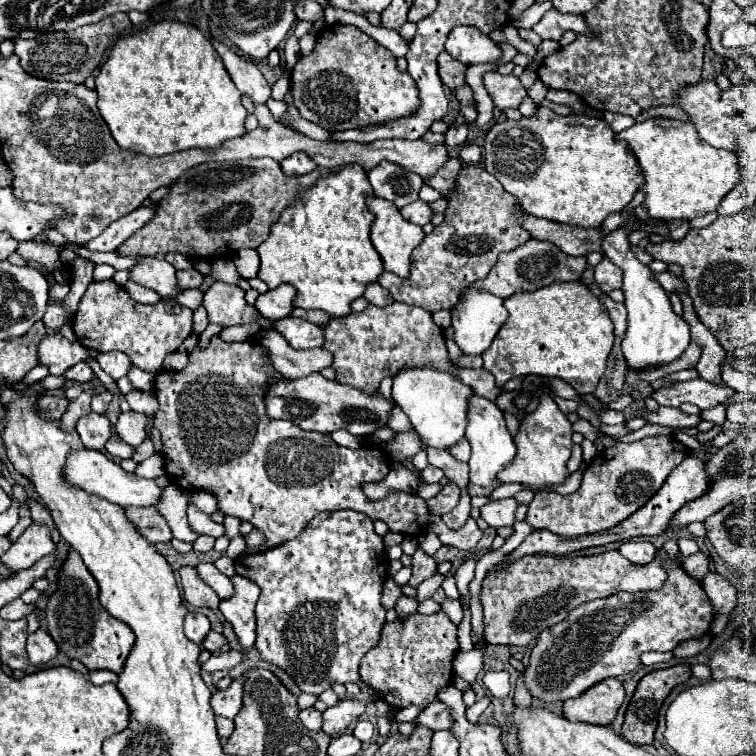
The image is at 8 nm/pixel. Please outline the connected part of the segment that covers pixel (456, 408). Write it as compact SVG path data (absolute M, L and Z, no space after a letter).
M401 367L393 375L393 401L409 417L415 431L431 445L447 449L463 439L467 427L467 397L473 391L461 383L457 375L433 367Z

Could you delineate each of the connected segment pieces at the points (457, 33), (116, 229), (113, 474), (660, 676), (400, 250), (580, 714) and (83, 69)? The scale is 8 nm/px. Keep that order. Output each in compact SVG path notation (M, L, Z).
M459 25L453 27L445 49L449 55L463 65L475 65L475 63L495 63L501 57L501 49L495 41L491 41L485 33L481 33L477 27Z
M157 203L131 211L129 215L121 217L119 221L113 221L99 237L91 239L85 247L91 251L115 251L137 229L141 229L145 223L149 223L155 217L155 211L157 211Z
M81 449L81 451L69 453L67 467L65 467L65 481L73 487L81 487L83 491L91 491L99 497L105 497L107 501L117 503L121 507L129 507L129 505L151 507L163 495L163 489L157 487L157 483L153 479L145 479L145 477L137 477L135 473L127 473L121 469L119 463L109 459L105 453L93 451L93 449Z
M683 663L683 665L675 665L675 667L667 667L667 669L657 669L657 671L651 671L647 673L637 689L635 689L635 695L633 699L629 701L629 707L627 707L627 713L625 713L625 723L623 723L623 737L629 741L629 743L635 743L635 745L645 745L645 743L653 743L653 733L657 729L657 713L659 713L659 707L661 703L665 701L665 697L673 691L675 685L681 685L681 683L687 683L691 677L691 665Z
M367 197L367 207L375 215L375 221L371 225L371 243L377 249L377 253L381 255L385 271L399 275L401 279L407 279L409 267L411 267L411 253L425 237L423 229L419 225L413 225L413 223L401 219L399 209L393 207L393 203L389 203L389 201L383 201L377 197Z
M609 677L593 685L589 691L585 691L585 695L565 701L563 717L569 721L589 725L609 725L615 719L623 699L625 699L623 685L615 677Z
M125 13L111 15L99 23L79 27L75 31L51 31L45 33L43 37L37 39L13 39L15 45L15 55L19 57L21 67L39 79L49 79L49 81L71 81L71 83L83 83L91 71L99 65L103 59L107 47L121 35L131 33L133 25Z

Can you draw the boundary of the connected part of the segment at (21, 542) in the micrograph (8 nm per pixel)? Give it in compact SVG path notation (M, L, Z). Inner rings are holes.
M33 523L11 545L11 549L1 555L1 563L7 569L11 569L11 573L17 573L31 567L35 561L49 555L53 549L55 549L55 543L49 537L49 529Z

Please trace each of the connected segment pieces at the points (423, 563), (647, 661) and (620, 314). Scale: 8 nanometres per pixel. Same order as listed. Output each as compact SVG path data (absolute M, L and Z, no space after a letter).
M417 549L417 553L413 555L411 569L413 569L413 575L409 579L409 585L417 587L419 583L423 583L425 579L429 579L429 577L433 577L437 573L437 563L435 563L433 557L429 557L427 553Z
M645 652L641 655L643 665L654 665L669 661L673 657L672 652Z
M595 283L591 285L591 291L593 291L593 293L603 301L603 305L607 307L607 311L609 311L609 315L611 315L611 321L613 321L613 325L615 325L615 337L617 337L619 341L623 341L625 331L627 331L627 309L625 309L625 305L611 301L607 295L601 295L601 291L597 291L597 287L595 287Z

